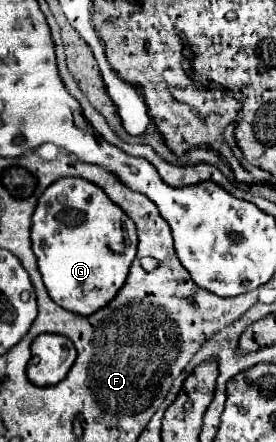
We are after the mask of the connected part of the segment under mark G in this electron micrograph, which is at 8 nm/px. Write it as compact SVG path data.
M65 177L45 189L31 219L31 245L43 283L57 305L77 315L91 315L115 297L137 249L137 237L125 235L123 227L135 223L95 183Z

